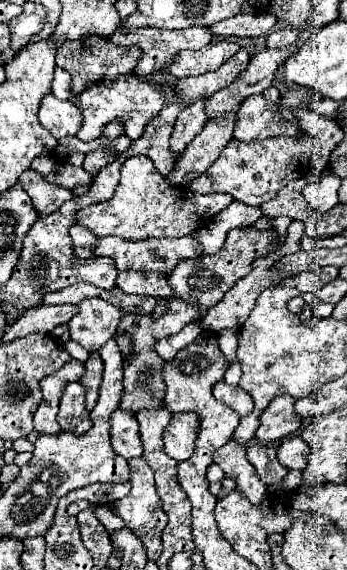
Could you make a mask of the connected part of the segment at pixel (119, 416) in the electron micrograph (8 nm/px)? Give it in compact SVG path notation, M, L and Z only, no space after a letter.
M117 409L111 415L111 445L123 459L133 459L143 455L139 425L135 415L125 409Z

